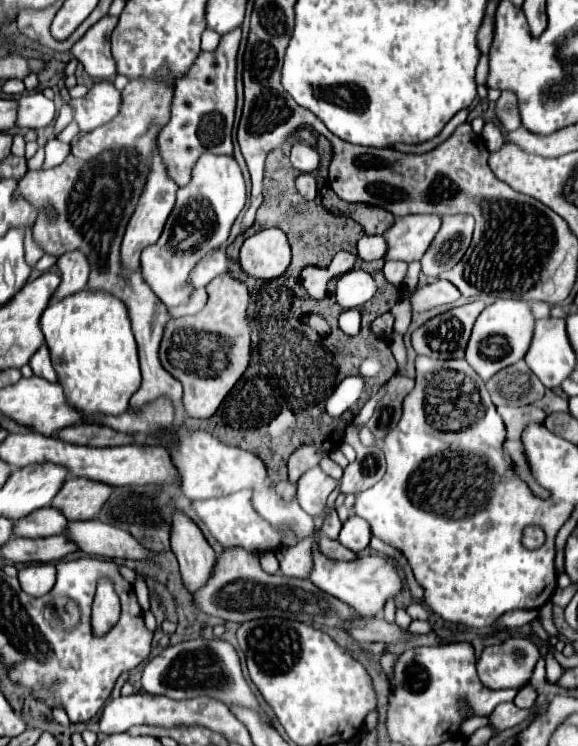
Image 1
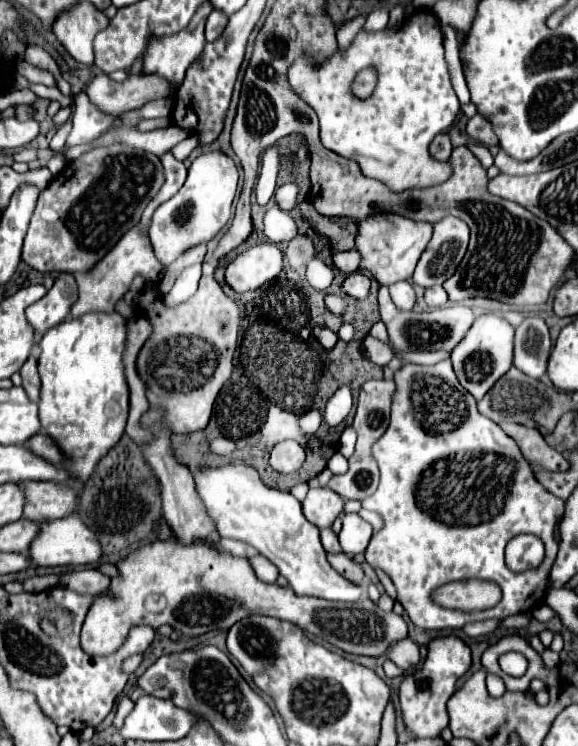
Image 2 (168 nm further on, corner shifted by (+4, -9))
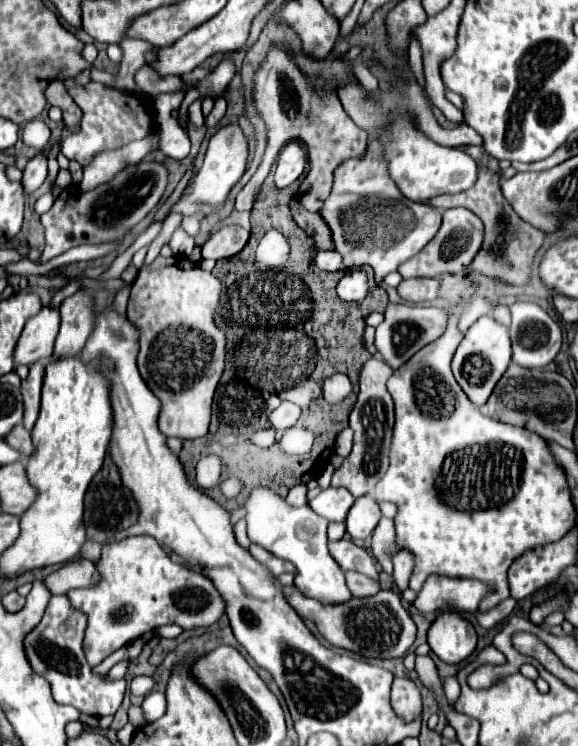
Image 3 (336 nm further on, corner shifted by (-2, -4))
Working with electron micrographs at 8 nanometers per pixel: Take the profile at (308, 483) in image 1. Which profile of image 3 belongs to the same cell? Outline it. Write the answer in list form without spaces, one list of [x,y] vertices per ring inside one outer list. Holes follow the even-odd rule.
[[[329,487],[325,491],[321,491],[313,501],[311,501],[311,509],[329,519],[329,521],[345,521],[347,511],[353,505],[353,495],[343,489],[343,487]]]

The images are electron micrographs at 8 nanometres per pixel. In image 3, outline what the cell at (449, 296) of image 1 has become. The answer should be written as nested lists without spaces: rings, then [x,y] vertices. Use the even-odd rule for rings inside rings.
[[[403,279],[397,285],[397,293],[403,301],[409,303],[425,303],[437,297],[439,281],[437,279]]]

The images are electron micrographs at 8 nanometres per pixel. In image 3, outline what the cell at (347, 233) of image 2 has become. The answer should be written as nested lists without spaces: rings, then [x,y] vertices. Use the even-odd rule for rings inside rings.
[[[293,199],[289,203],[291,207],[291,217],[293,221],[315,241],[315,249],[333,249],[333,241],[331,241],[331,231],[325,225],[325,221],[321,219],[319,213],[311,213],[307,209],[303,209],[299,205],[297,199]]]

